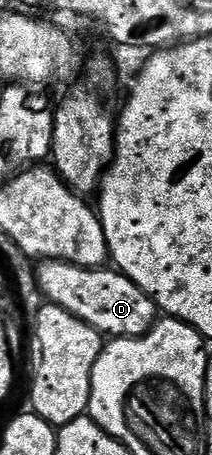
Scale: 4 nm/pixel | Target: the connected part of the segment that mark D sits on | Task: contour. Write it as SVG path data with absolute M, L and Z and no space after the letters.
M43 261L37 266L36 276L38 286L43 298L51 305L64 307L76 319L88 323L92 328L107 338L115 337L143 337L148 330L159 320L160 310L147 293L140 291L132 279L128 279L123 273L114 267L99 267L97 269L85 269L79 265L69 265L66 261Z

